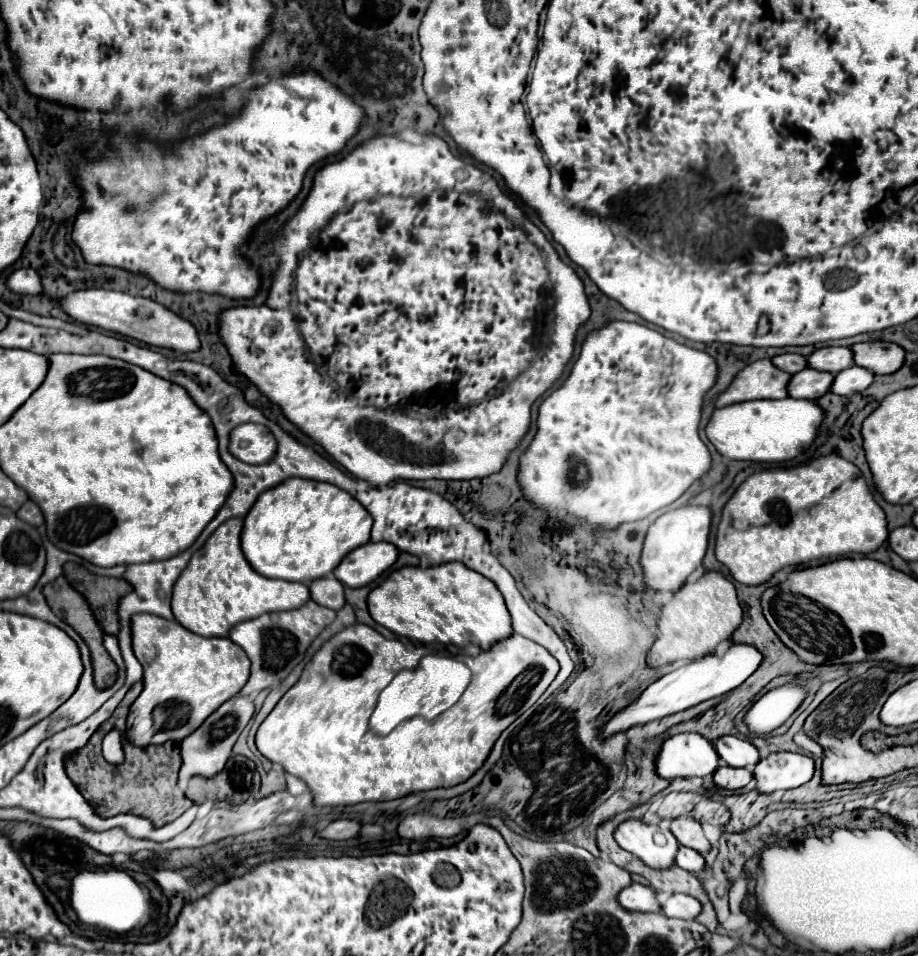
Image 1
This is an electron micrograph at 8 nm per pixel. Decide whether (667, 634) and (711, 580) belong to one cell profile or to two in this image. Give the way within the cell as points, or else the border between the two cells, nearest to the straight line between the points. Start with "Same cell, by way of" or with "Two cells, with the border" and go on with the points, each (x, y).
Same cell, by way of (689, 608)

